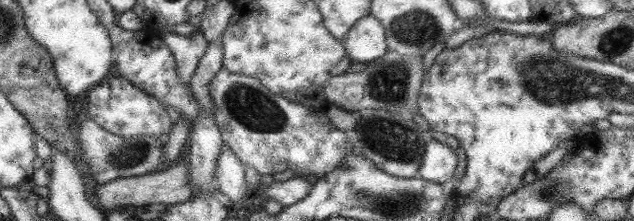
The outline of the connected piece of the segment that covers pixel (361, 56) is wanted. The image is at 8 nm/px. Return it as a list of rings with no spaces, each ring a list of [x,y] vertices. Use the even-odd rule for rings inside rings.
[[[365,16],[341,40],[351,64],[371,64],[387,52],[385,28],[373,16]]]

